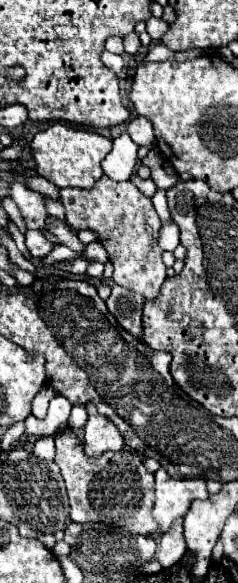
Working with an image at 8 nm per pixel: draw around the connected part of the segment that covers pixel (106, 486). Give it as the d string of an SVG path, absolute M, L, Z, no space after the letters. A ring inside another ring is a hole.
M72 429L56 435L56 465L62 471L70 497L70 519L74 523L112 523L126 527L138 535L150 535L158 531L158 523L152 517L154 509L154 475L144 467L144 461L136 451L124 447L122 451L106 451L100 457L88 457L84 445Z

